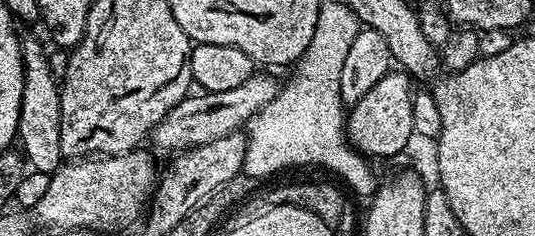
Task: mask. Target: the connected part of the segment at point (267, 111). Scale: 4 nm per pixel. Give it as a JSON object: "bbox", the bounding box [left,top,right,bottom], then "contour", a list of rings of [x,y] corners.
{"bbox":[241,83,376,199],"contour":[[[330,83],[301,84],[290,86],[287,84],[281,93],[250,118],[249,142],[241,172],[245,176],[261,179],[261,177],[270,177],[281,169],[294,169],[297,165],[323,165],[324,168],[331,169],[336,176],[343,177],[354,188],[356,196],[366,197],[365,199],[373,198],[376,192],[374,169],[370,166],[373,164],[344,140],[344,109],[342,113],[344,102],[341,92]]]}

